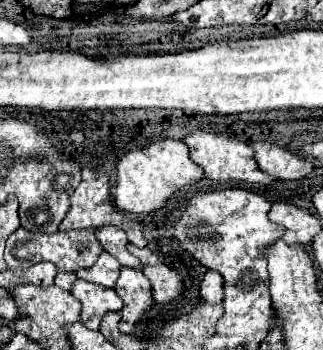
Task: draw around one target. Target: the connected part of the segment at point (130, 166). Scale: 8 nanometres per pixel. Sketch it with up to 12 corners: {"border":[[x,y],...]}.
{"border":[[180,140],[118,160],[116,206],[148,214],[204,178]]}

